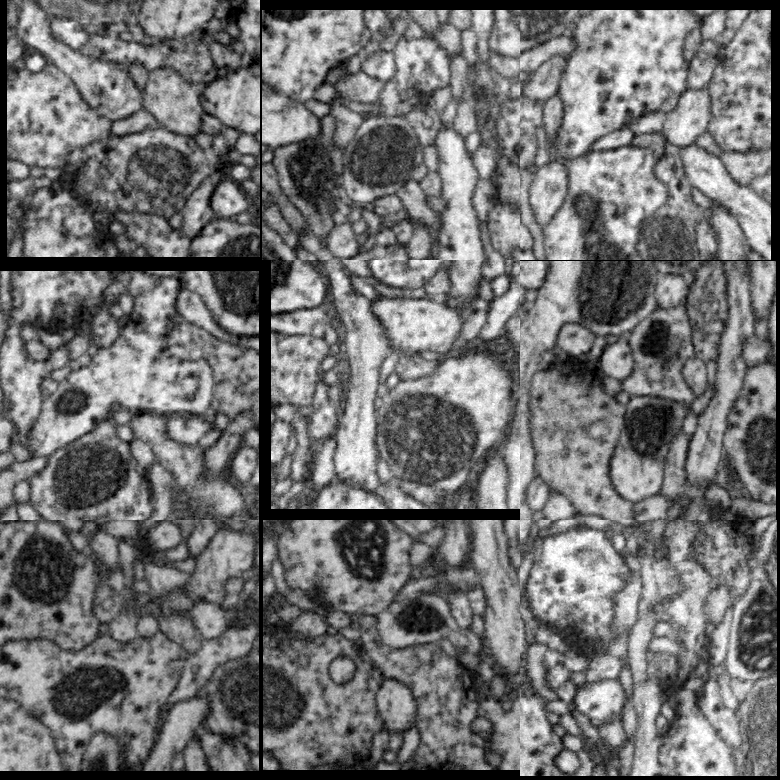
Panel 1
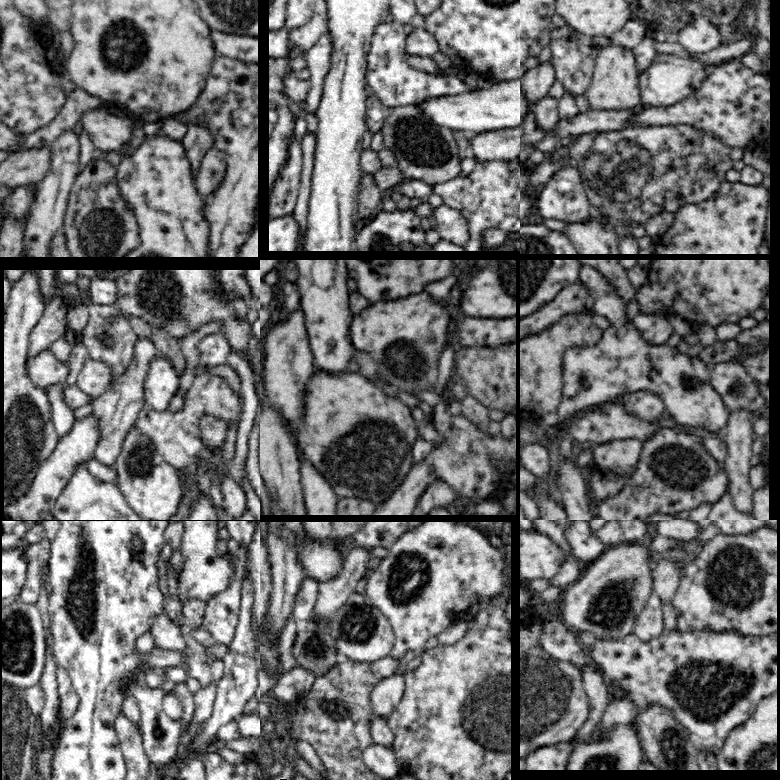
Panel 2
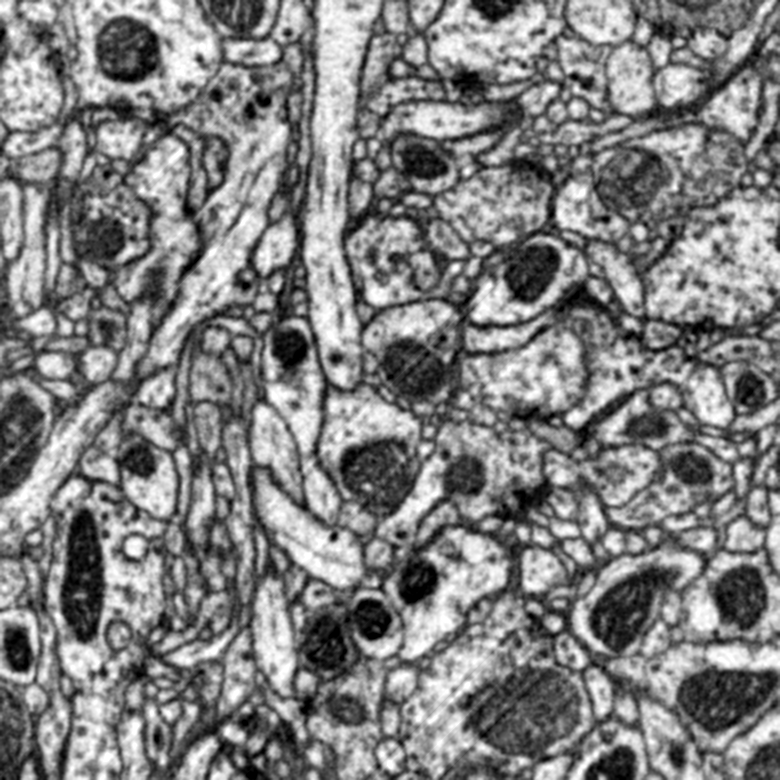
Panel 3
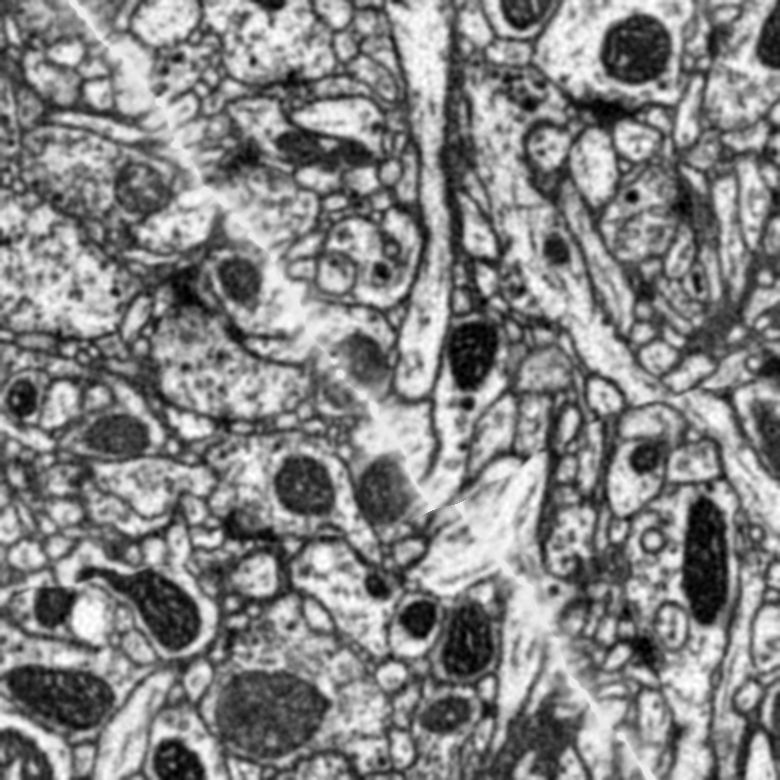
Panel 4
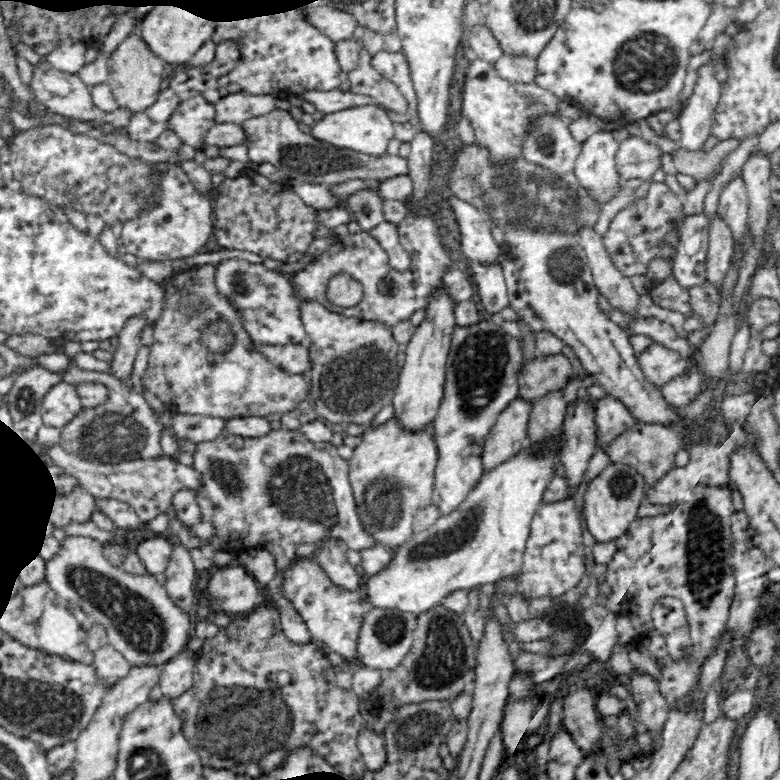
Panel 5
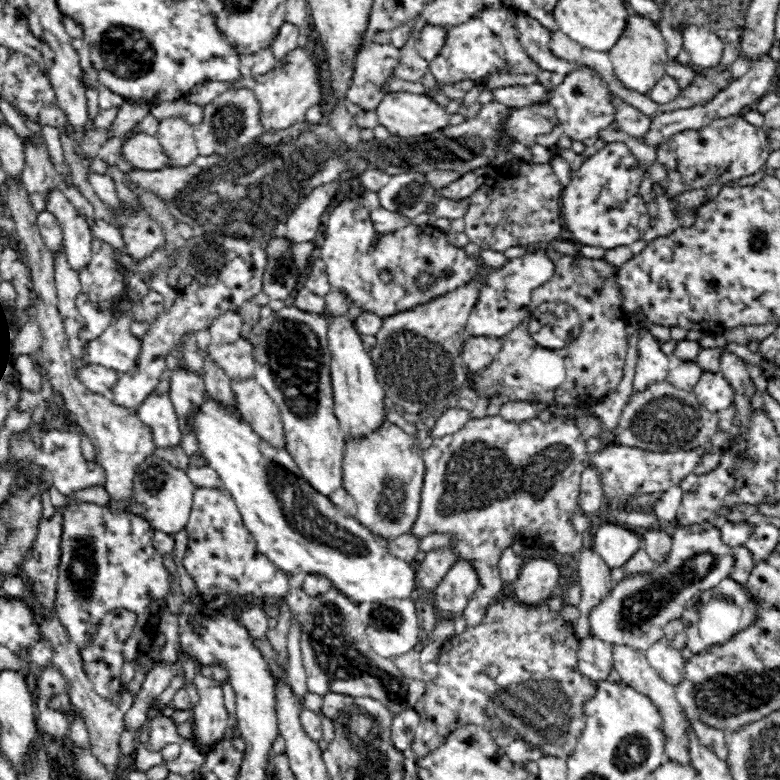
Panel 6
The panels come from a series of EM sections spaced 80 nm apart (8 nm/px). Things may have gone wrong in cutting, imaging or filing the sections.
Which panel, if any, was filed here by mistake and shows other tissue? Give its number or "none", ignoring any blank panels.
none

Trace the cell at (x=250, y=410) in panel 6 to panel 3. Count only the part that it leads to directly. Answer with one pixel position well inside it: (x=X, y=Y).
(x=270, y=444)

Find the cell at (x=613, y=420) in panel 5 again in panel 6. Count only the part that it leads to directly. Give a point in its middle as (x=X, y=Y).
(x=157, y=414)

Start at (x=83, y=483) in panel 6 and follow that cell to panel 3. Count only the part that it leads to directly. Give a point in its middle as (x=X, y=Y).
(x=94, y=465)

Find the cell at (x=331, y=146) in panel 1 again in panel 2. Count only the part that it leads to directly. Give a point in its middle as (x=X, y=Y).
(x=503, y=145)

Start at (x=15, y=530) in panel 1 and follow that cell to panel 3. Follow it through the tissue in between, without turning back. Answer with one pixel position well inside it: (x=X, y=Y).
(x=739, y=597)

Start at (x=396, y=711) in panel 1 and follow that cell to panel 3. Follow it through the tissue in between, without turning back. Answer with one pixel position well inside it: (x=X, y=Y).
(x=400, y=683)

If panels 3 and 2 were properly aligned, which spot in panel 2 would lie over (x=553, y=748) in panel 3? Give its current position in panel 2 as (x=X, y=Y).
(x=549, y=737)

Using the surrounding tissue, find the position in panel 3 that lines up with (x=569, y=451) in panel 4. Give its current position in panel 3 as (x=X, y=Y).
(x=220, y=460)

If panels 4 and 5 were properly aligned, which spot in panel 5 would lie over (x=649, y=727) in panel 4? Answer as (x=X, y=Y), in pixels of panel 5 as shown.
(x=649, y=723)

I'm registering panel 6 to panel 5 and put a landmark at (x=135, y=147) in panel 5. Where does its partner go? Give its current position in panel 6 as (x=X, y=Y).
(x=636, y=135)

